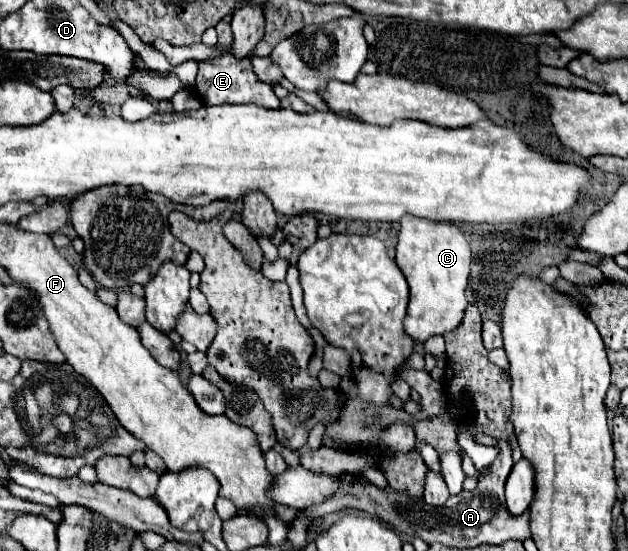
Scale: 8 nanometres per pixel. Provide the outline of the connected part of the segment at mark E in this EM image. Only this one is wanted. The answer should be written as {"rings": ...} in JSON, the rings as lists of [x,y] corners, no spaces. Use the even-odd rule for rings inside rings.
{"rings":[[[224,55],[218,59],[208,59],[198,63],[198,79],[196,79],[196,91],[204,105],[224,105],[224,103],[254,103],[268,109],[278,109],[280,99],[274,95],[272,85],[258,81],[258,77],[252,71],[250,57],[236,59],[234,55]]]}

